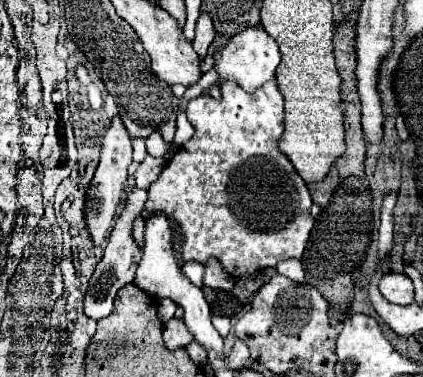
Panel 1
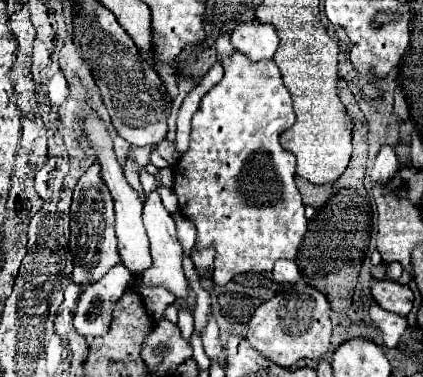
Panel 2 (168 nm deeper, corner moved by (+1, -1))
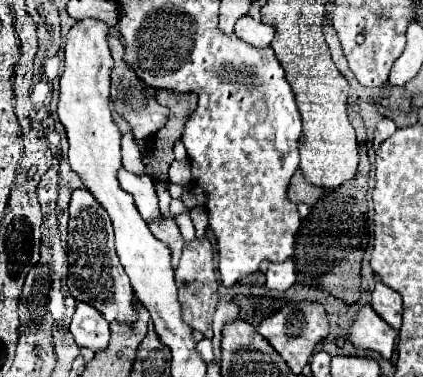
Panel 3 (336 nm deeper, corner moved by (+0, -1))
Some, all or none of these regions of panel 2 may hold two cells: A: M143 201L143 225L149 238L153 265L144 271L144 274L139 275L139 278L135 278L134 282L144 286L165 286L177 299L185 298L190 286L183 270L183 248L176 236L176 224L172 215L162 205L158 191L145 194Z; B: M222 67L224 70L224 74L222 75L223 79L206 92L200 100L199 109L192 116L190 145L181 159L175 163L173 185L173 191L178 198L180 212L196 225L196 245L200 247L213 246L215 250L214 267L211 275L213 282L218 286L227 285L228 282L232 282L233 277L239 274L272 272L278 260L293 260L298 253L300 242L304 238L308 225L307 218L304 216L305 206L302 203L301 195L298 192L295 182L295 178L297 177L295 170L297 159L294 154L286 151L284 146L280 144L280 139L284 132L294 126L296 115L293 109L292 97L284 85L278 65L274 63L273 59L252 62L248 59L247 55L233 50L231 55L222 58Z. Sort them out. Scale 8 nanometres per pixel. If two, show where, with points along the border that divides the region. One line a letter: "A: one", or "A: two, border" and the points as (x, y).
A: one
B: one

